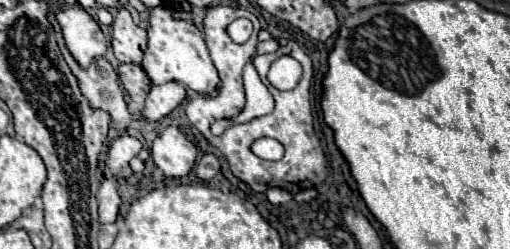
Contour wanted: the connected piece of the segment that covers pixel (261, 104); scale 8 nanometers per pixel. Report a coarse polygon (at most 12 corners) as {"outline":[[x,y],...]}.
{"outline":[[247,64],[247,104],[229,120],[231,126],[251,122],[273,110],[275,100]]}

